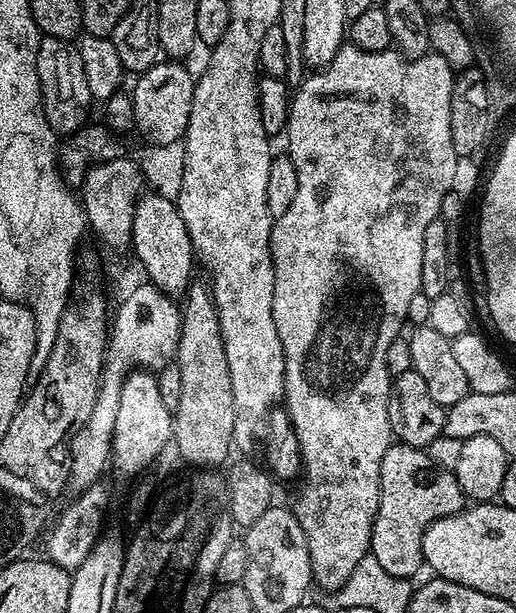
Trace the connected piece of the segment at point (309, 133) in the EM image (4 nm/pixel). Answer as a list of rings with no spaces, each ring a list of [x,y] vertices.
[[[345,45],[334,53],[334,57],[324,67],[313,70],[299,87],[295,88],[288,108],[288,147],[286,154],[294,161],[298,169],[298,193],[294,196],[294,205],[282,213],[272,224],[270,249],[272,250],[272,268],[274,269],[274,329],[278,329],[278,341],[282,343],[284,354],[284,397],[283,406],[292,423],[292,432],[298,437],[302,455],[302,480],[304,488],[296,499],[294,510],[302,533],[306,533],[306,545],[310,549],[310,565],[315,586],[325,587],[328,593],[335,593],[338,588],[358,569],[358,561],[370,554],[372,546],[372,526],[378,513],[380,496],[380,474],[382,457],[386,457],[388,448],[394,442],[390,429],[388,402],[392,392],[393,376],[388,374],[386,349],[396,339],[401,338],[404,318],[412,307],[412,302],[420,295],[422,281],[422,237],[426,225],[440,214],[442,197],[453,190],[458,183],[458,157],[454,153],[454,141],[450,141],[450,101],[454,86],[454,70],[447,61],[437,53],[429,53],[410,59],[395,49],[387,51],[363,51],[351,45]]]

